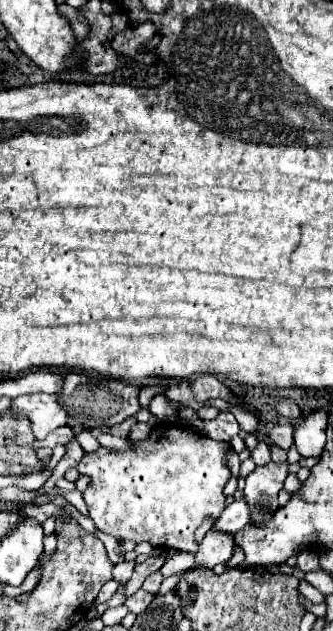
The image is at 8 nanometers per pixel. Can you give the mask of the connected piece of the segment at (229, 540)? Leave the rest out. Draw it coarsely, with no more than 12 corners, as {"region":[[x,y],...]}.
{"region":[[210,529],[196,551],[196,565],[228,563],[236,543],[232,533]]}

